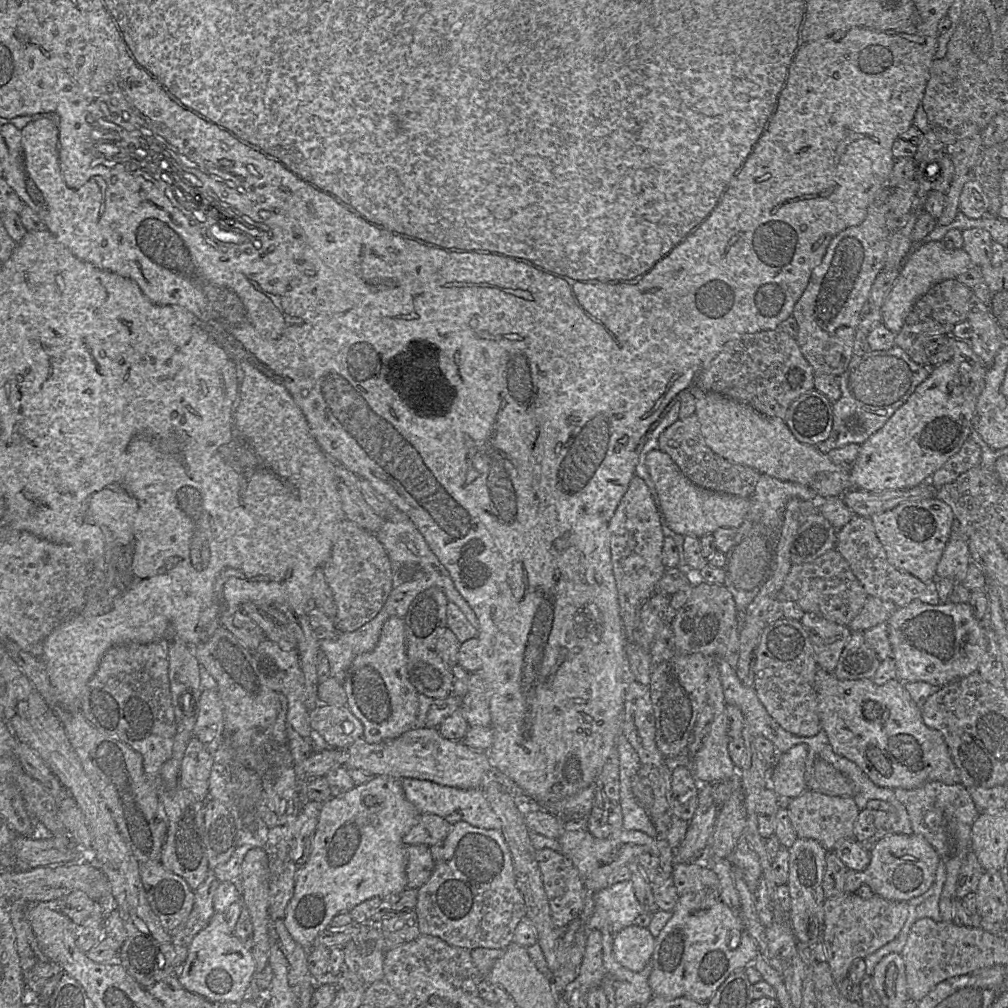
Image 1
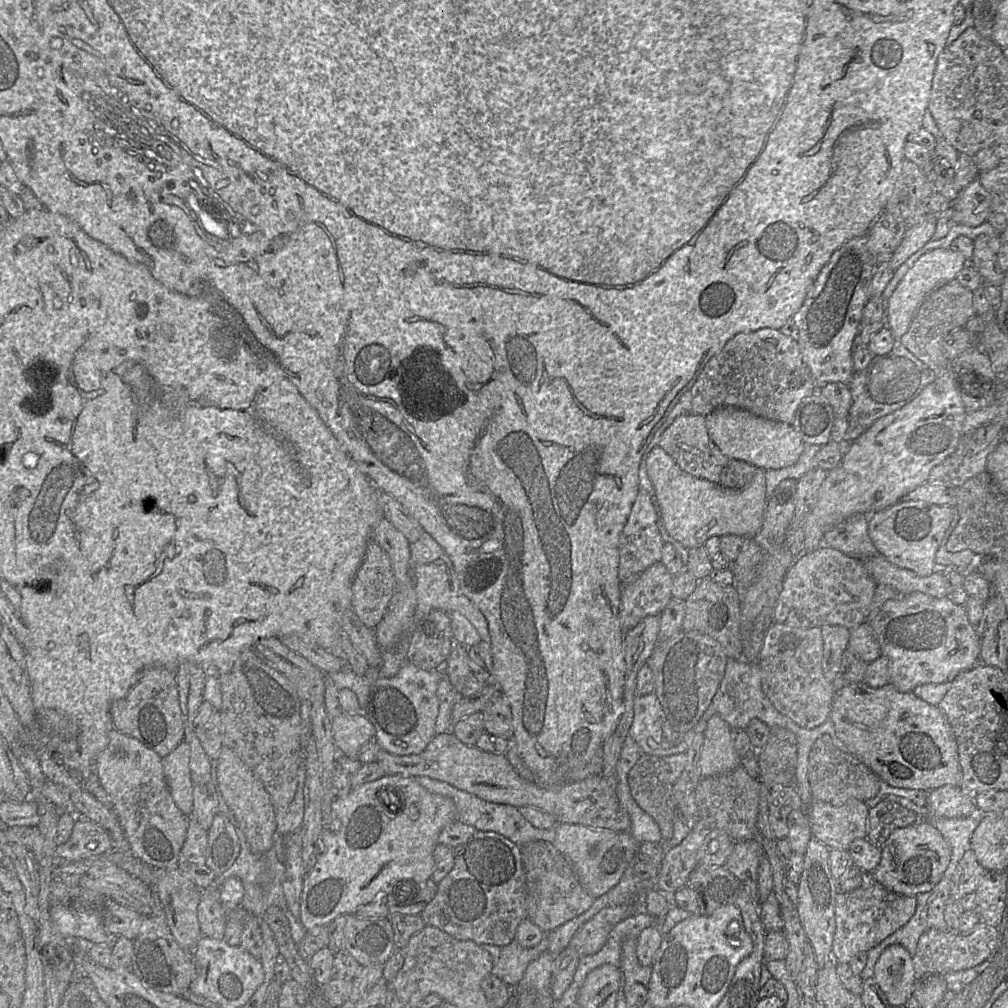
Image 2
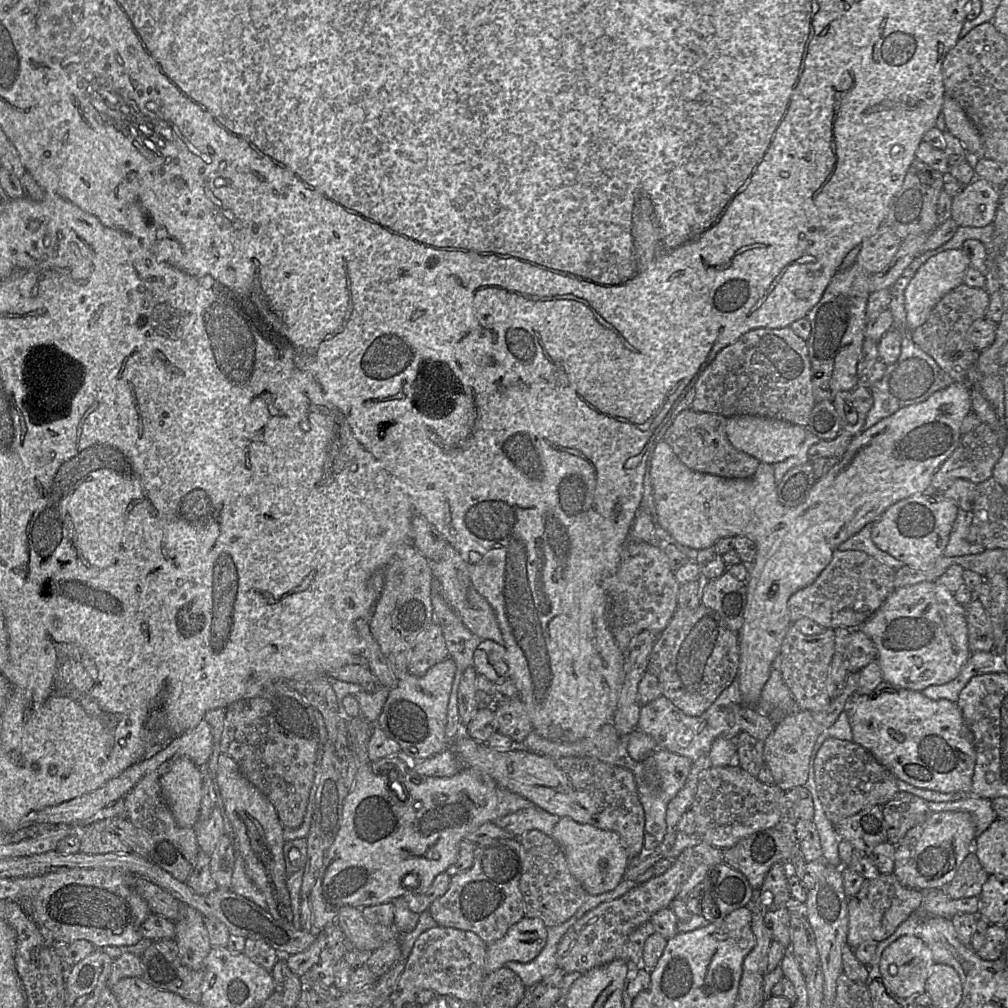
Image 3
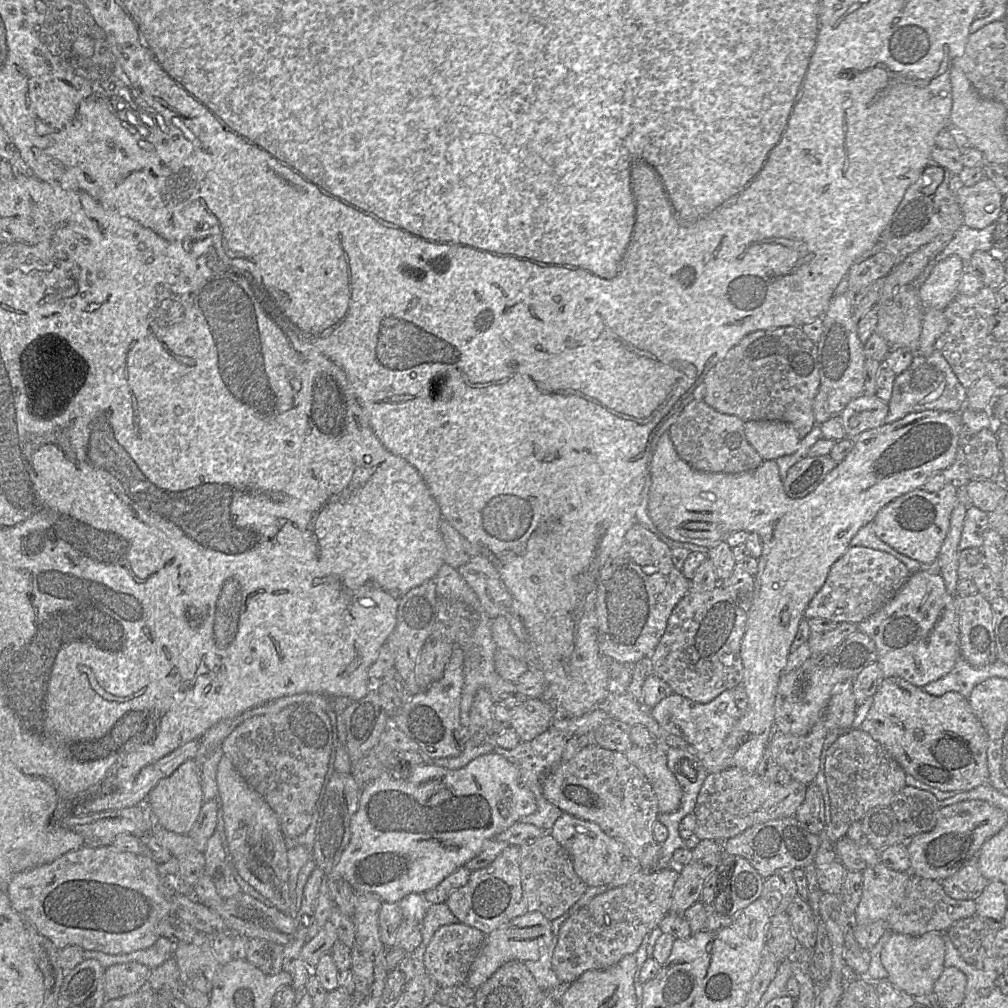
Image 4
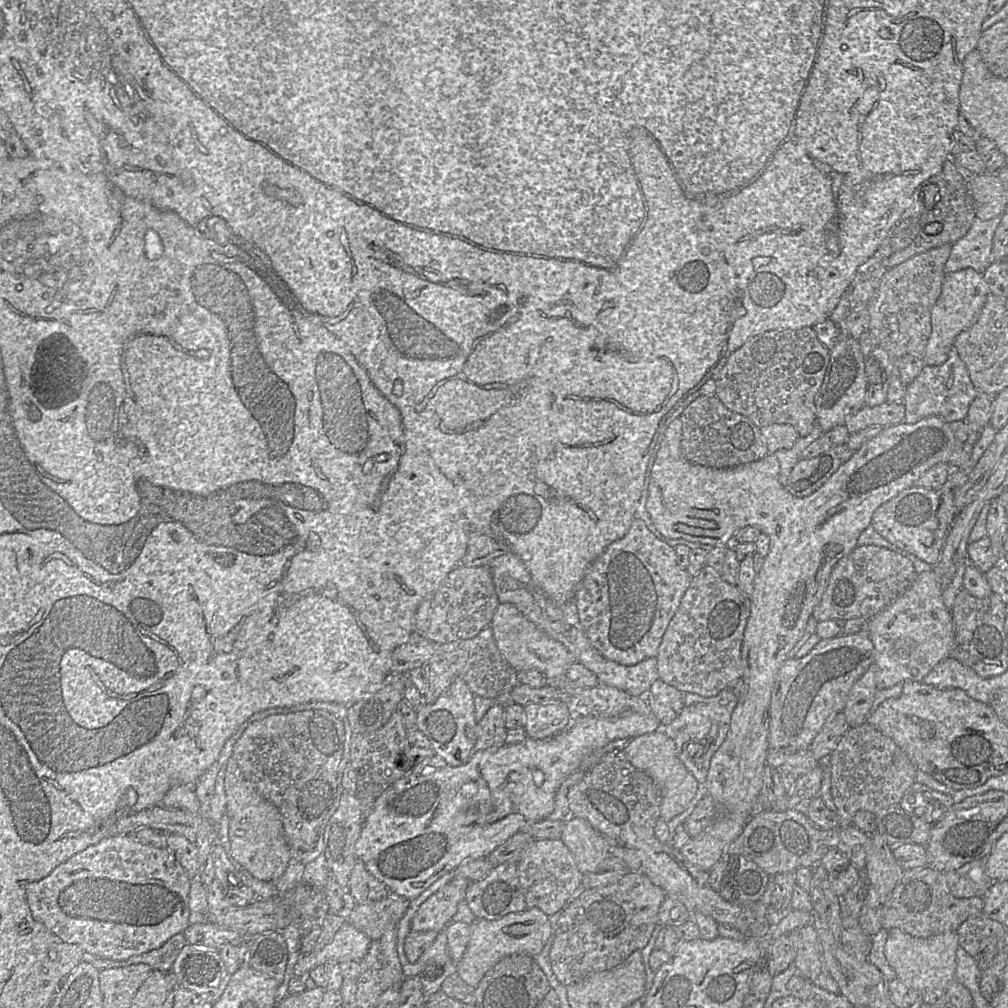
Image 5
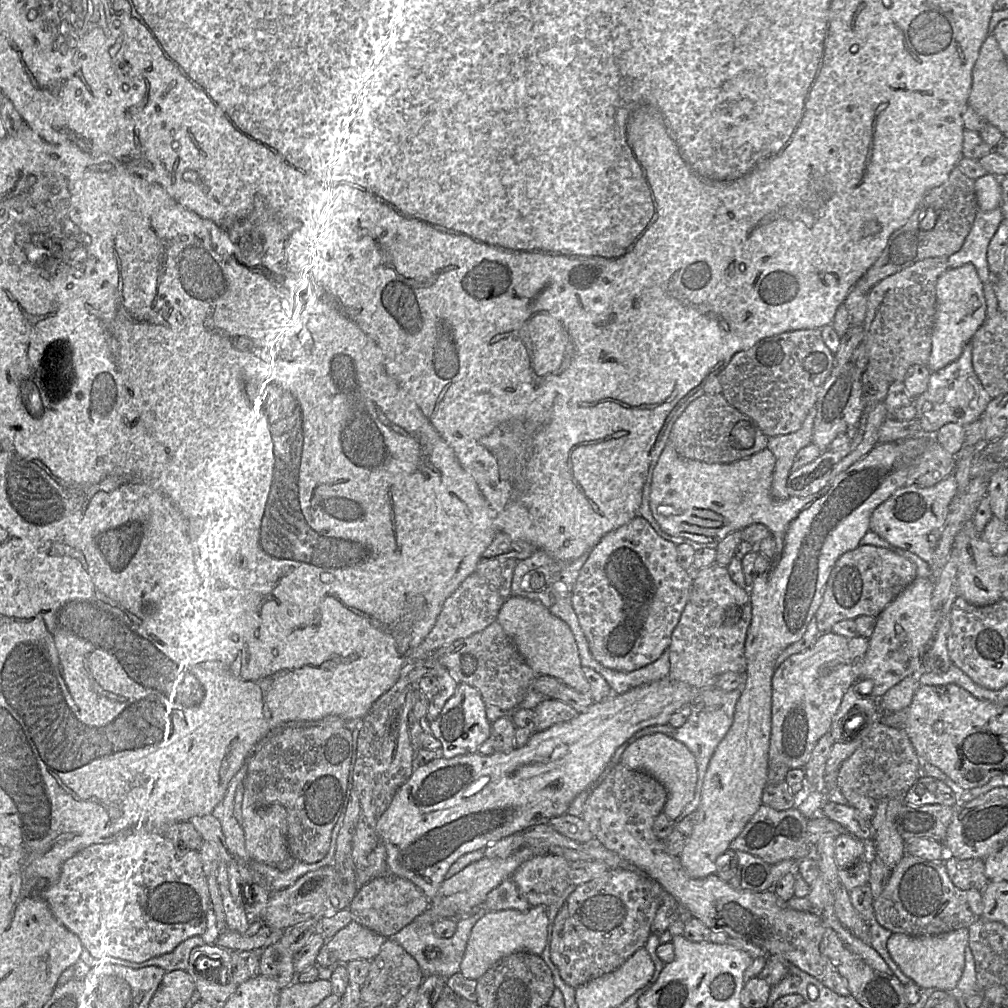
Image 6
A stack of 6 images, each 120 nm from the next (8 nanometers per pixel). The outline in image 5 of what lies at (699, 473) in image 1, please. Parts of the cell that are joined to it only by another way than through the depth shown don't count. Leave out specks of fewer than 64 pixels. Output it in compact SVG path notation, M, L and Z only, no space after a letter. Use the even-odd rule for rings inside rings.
M700 396L680 415L681 452L691 463L724 469L754 462L769 452L760 429L746 416L726 408L716 396Z

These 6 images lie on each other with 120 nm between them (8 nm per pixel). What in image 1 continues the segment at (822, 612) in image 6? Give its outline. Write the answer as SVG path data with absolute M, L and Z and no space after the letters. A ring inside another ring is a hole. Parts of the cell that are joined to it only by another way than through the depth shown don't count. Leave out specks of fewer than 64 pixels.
M833 548L812 562L792 565L779 598L767 612L766 623L770 625L783 618L781 600L787 599L795 602L805 613L820 615L829 621L848 626L859 614L868 597L847 561Z

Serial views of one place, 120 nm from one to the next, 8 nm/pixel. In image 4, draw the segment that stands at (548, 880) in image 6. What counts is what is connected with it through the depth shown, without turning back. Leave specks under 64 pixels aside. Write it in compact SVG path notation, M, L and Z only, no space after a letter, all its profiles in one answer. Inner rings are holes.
M544 833L520 846L520 872L527 910L538 911L550 921L567 912L588 888L574 871L567 851L551 833Z

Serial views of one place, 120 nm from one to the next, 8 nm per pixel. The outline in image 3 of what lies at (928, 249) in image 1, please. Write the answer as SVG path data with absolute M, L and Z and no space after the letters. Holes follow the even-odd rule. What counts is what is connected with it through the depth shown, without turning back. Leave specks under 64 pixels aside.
M949 249L937 253L924 262L904 291L907 329L909 333L921 326L939 300L952 289L963 283L969 258L963 249Z

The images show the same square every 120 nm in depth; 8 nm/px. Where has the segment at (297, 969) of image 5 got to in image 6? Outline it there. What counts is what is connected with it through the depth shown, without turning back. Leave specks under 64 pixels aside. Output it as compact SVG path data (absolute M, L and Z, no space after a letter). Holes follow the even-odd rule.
M352 921L328 939L325 946L335 954L338 962L347 964L354 960L373 960L379 954L381 946L386 940L382 935Z

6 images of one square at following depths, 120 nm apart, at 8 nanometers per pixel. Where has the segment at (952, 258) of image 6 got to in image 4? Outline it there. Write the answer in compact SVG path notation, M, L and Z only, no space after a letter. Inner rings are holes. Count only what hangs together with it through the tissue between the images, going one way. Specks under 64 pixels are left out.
M996 222L983 229L972 229L961 226L955 233L953 240L937 255L936 264L950 255L957 255L964 263L964 270L968 268L971 256L976 251L994 253L994 231Z

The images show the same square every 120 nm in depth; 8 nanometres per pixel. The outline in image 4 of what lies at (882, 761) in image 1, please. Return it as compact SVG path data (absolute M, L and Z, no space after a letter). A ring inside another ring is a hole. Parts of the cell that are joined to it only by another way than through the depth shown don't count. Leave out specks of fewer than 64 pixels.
M884 678L873 695L873 703L861 729L877 741L907 775L928 786L947 792L965 792L988 783L988 736L968 699L958 692L933 696L903 678Z

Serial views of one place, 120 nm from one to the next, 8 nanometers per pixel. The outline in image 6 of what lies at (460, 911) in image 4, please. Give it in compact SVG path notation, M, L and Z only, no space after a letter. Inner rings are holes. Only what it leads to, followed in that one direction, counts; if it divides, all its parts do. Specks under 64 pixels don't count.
M512 877L491 890L481 906L487 912L517 910L527 912L532 908L520 892Z

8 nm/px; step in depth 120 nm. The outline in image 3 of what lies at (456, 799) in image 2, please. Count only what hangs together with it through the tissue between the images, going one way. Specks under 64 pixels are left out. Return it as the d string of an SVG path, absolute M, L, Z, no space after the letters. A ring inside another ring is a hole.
M532 806L497 818L493 822L511 837L520 838L530 830L539 830L551 836L559 819L560 817L555 814L537 806Z

